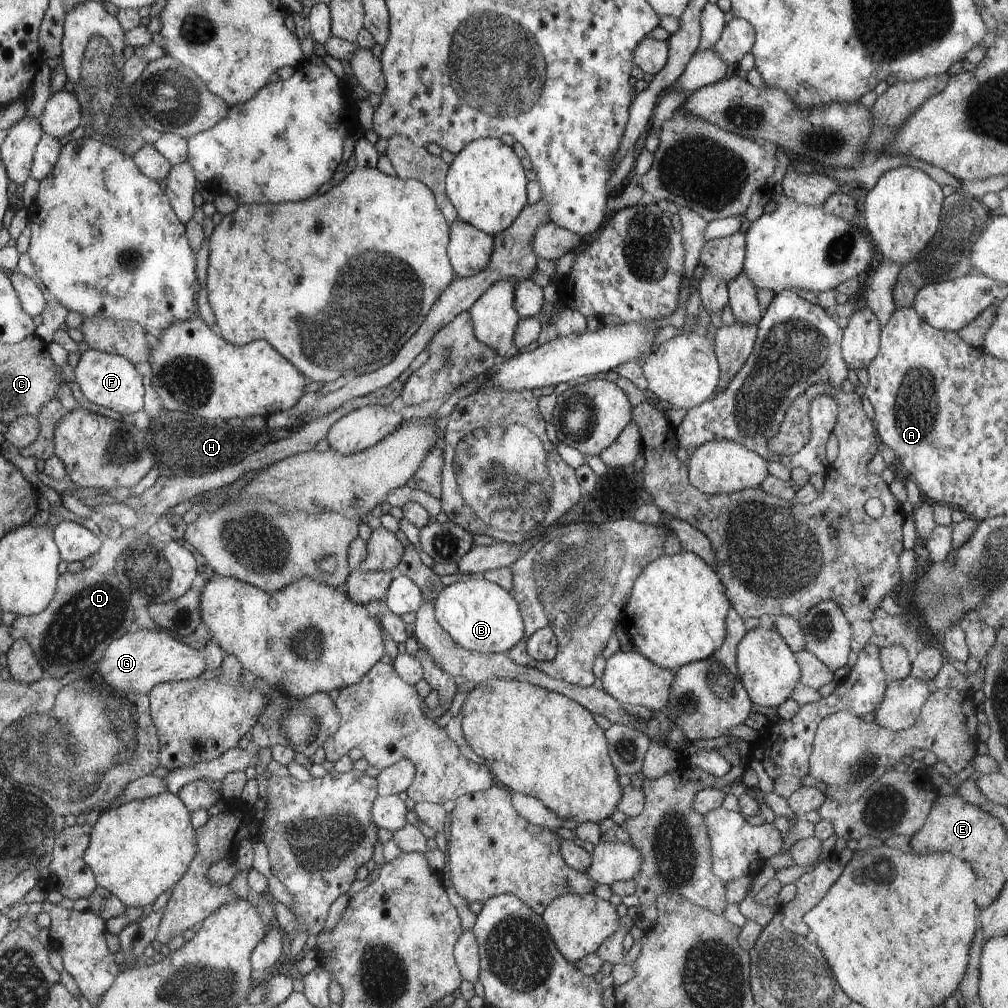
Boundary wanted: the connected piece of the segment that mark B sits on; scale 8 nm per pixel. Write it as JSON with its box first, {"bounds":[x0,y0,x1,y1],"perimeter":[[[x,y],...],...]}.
{"bounds":[433,576,525,653],"perimeter":[[[482,576],[446,586],[433,602],[438,625],[468,653],[508,653],[525,638],[523,619],[508,591]]]}

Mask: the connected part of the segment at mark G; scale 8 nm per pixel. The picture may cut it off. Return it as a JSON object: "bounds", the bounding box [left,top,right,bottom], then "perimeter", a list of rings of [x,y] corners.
{"bounds":[100,628,206,695],"perimeter":[[[135,628],[129,634],[112,642],[100,662],[100,674],[112,689],[122,693],[148,695],[157,685],[169,681],[188,681],[206,671],[204,658],[196,656],[192,648],[180,644],[163,628],[147,630]]]}

